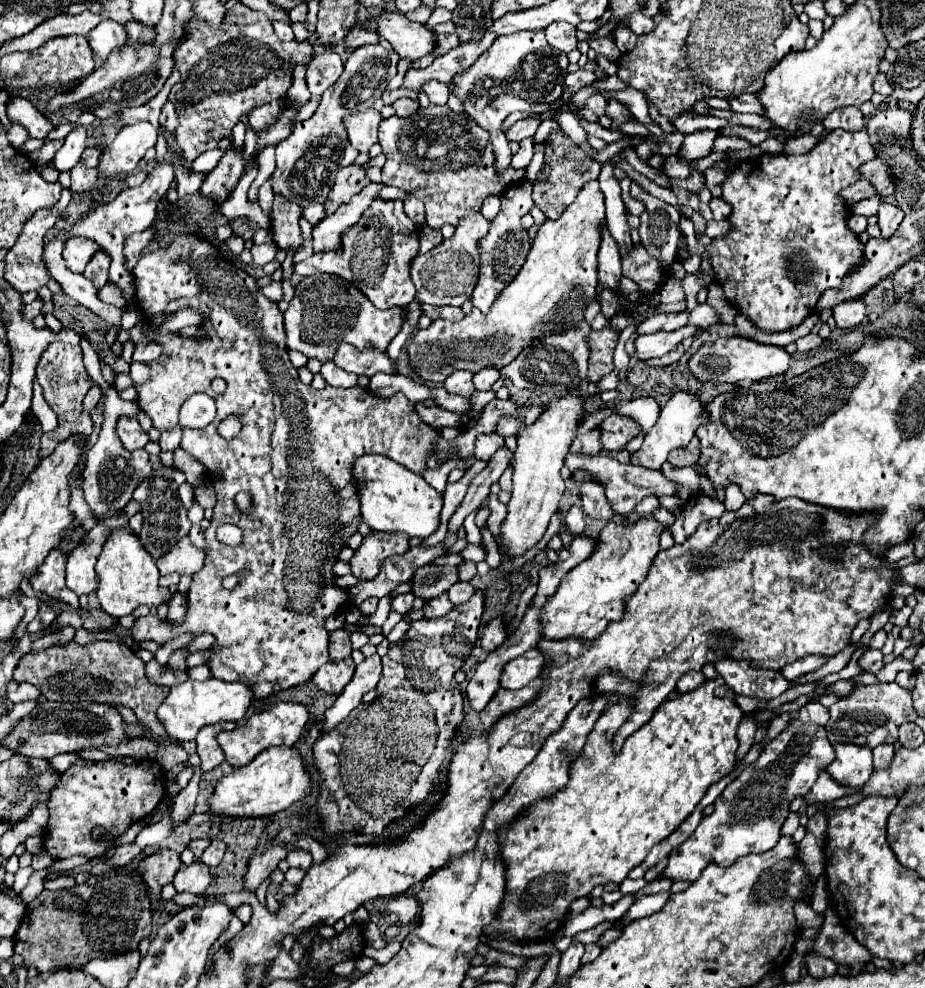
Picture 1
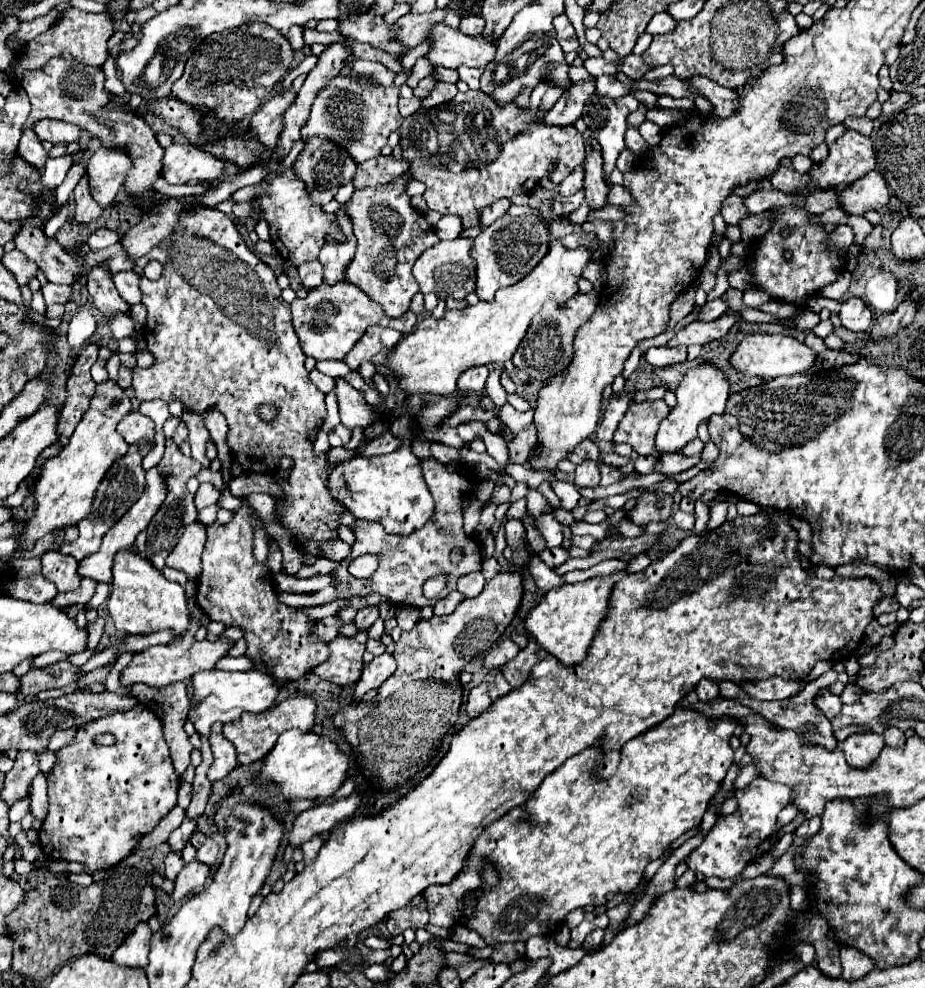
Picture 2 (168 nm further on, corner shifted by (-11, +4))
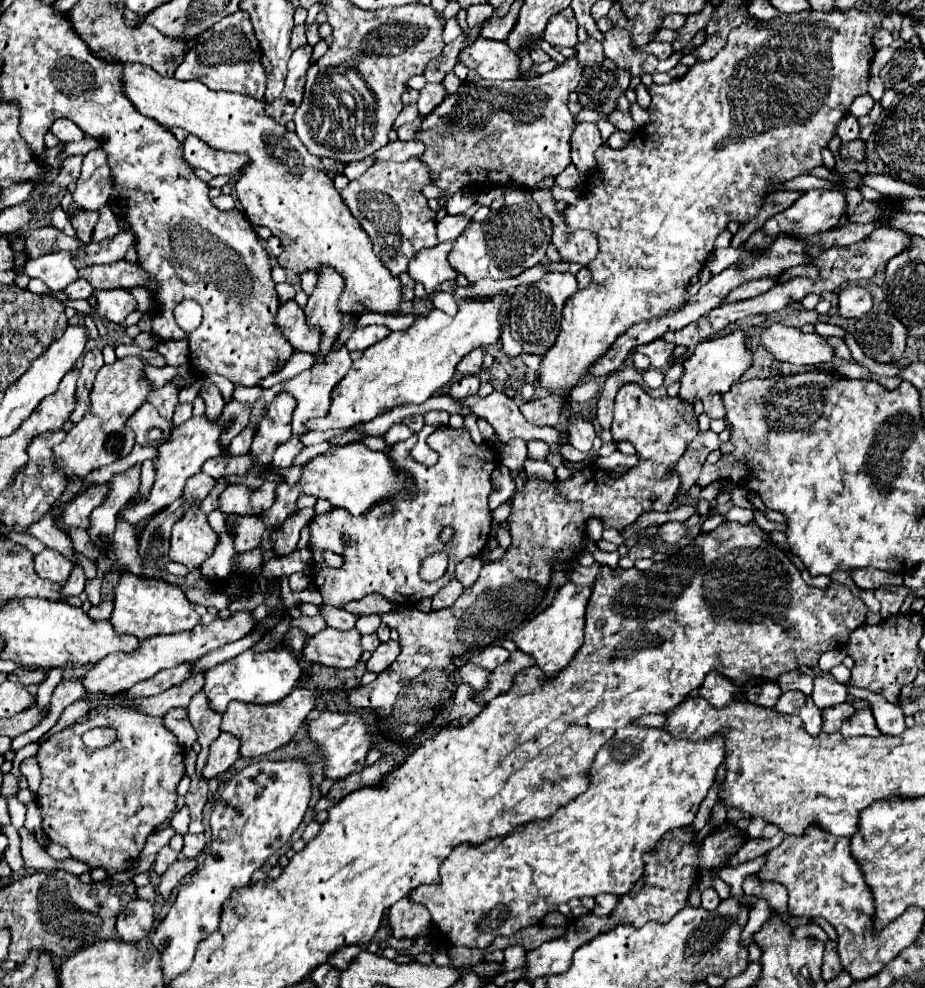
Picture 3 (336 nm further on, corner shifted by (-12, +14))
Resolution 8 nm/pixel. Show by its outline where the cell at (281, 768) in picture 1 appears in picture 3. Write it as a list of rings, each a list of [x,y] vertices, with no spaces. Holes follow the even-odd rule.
[[[322,712],[316,720],[308,720],[306,730],[308,730],[308,738],[318,746],[318,750],[322,754],[324,778],[328,778],[328,780],[342,780],[342,778],[362,770],[366,754],[372,748],[372,742],[366,736],[364,722],[356,714]]]

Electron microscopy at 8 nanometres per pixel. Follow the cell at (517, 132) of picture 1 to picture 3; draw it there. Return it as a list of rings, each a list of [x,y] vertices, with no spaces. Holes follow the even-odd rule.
[[[588,38],[586,42],[580,42],[576,46],[576,52],[578,52],[576,60],[580,62],[582,68],[592,68],[592,66],[596,66],[596,64],[600,64],[604,60],[602,44],[596,42],[596,40],[592,40],[592,38]]]

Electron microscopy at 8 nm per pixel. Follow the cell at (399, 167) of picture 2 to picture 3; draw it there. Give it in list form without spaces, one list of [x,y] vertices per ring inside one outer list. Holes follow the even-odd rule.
[[[410,140],[410,142],[390,142],[388,146],[380,148],[376,158],[378,160],[408,160],[408,158],[414,158],[414,156],[420,156],[424,152],[424,146],[422,142],[418,140]]]

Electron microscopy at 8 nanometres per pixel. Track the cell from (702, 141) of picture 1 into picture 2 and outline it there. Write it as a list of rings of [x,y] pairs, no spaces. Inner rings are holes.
[[[693,76],[689,78],[689,84],[693,84],[693,92],[695,96],[703,96],[707,98],[713,108],[715,108],[715,116],[731,116],[733,110],[737,110],[737,94],[735,90],[723,88],[703,76]]]

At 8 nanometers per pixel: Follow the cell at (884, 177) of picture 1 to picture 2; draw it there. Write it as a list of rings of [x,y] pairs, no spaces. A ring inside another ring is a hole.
[[[869,172],[839,194],[839,206],[845,214],[863,216],[867,210],[881,210],[887,204],[889,192],[879,172]]]

